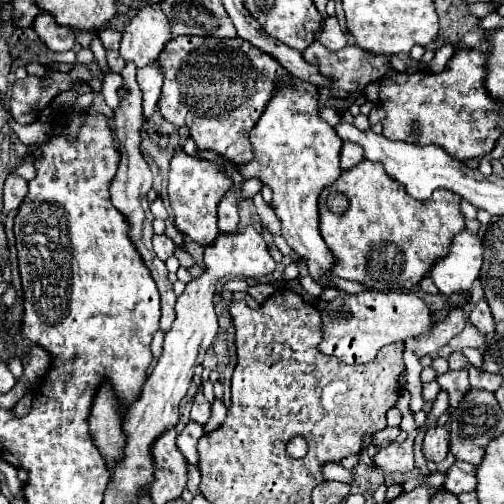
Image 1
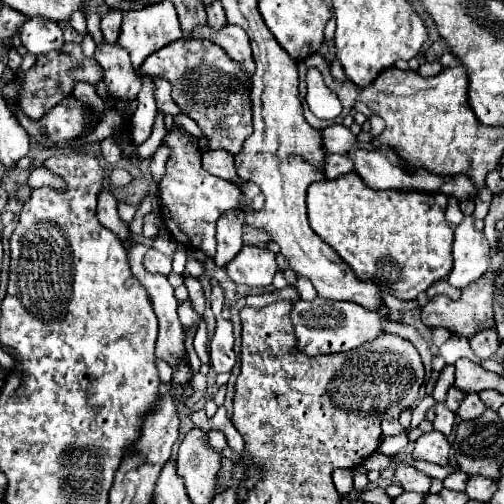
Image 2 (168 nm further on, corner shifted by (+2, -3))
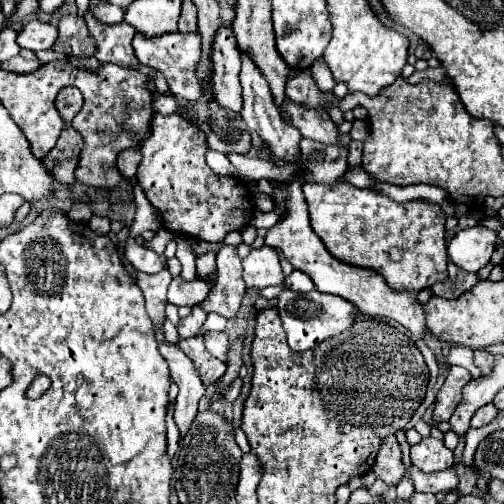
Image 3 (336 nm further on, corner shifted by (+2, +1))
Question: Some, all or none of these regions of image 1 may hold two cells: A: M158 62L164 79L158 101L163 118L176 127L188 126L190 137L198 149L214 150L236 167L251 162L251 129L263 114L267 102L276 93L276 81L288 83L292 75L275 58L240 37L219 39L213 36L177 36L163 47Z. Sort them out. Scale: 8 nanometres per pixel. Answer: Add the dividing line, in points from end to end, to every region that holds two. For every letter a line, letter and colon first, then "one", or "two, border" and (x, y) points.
A: one

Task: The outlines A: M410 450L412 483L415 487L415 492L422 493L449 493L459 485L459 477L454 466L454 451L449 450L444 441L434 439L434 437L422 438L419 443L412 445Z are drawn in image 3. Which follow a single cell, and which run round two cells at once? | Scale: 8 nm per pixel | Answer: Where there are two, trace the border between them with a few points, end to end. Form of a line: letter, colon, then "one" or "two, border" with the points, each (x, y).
A: two, border (452, 467), (428, 473), (419, 471), (415, 467), (412, 468)

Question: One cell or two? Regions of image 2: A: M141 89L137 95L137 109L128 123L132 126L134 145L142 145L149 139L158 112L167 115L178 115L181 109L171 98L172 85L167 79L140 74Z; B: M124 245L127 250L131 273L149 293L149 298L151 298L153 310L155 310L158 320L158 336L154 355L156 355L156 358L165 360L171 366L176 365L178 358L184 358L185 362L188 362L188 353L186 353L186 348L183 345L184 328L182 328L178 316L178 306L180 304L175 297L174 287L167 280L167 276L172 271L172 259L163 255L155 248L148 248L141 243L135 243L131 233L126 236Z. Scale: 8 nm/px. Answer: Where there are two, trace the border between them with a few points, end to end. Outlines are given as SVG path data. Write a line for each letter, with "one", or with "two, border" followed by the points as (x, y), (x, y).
A: two, border (152, 78), (151, 80), (155, 86), (154, 99), (158, 111)
B: two, border (148, 248), (145, 251), (142, 264), (151, 272), (159, 272), (166, 276)

